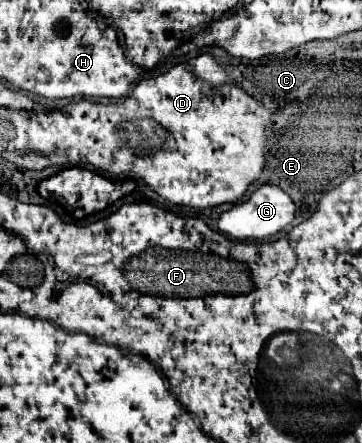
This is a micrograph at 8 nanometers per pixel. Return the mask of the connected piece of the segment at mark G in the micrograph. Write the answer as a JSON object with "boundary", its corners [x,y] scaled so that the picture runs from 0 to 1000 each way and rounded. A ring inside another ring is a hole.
{"boundary":[[[721,418],[682,454],[644,463],[605,490],[605,521],[638,530],[644,540],[732,540],[804,508],[809,494],[815,494],[815,463],[804,445],[771,422]]]}

